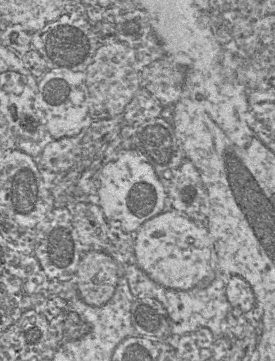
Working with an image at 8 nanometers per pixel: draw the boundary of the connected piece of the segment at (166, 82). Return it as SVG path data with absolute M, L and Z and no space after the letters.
M165 52L165 57L149 64L141 74L141 89L147 90L164 108L173 108L184 90L185 68Z

